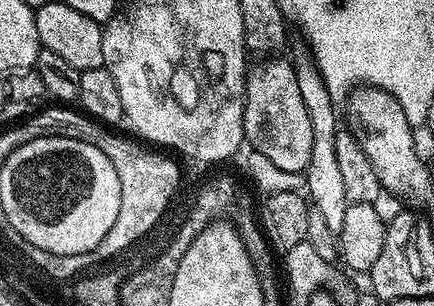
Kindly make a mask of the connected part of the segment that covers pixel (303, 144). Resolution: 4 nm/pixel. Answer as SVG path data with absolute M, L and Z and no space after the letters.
M266 58L246 74L244 102L245 143L255 152L264 154L266 163L285 172L305 173L312 155L312 123L308 107L300 96L294 65L289 59Z

